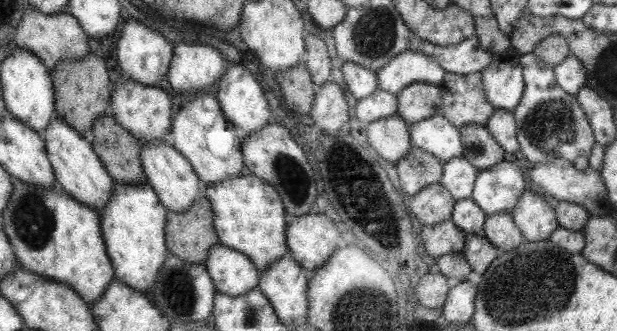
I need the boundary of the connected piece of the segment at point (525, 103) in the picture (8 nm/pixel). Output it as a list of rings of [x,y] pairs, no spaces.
[[[532,52],[520,55],[520,64],[523,66],[524,94],[512,114],[517,128],[516,140],[525,160],[533,164],[549,163],[561,157],[571,163],[580,156],[588,157],[596,138],[580,102],[556,83],[555,68]]]

